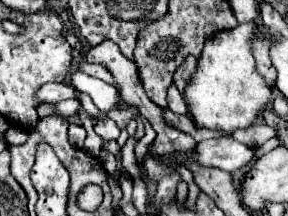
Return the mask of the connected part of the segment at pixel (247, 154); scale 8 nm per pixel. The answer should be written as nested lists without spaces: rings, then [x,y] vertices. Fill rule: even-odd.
[[[224,136],[198,142],[198,152],[194,156],[202,166],[214,166],[226,172],[234,172],[252,160],[254,148],[236,142],[232,136]]]

